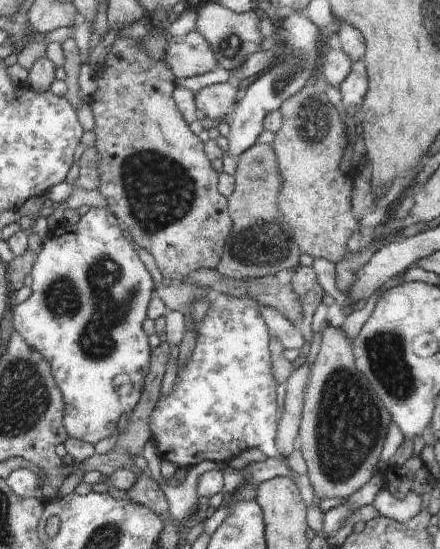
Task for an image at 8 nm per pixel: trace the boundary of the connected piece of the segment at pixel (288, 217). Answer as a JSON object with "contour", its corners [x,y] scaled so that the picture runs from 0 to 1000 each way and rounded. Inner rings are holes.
{"contour":[[[689,158],[675,171],[643,184],[632,197],[643,222],[625,242],[620,273],[630,282],[632,304],[641,317],[641,348],[632,377],[641,395],[657,406],[664,434],[682,457],[714,472],[743,472],[759,483],[775,477],[791,461],[791,441],[805,423],[816,421],[816,404],[800,384],[800,332],[793,317],[768,310],[789,260],[789,231],[773,219],[761,195],[743,182],[725,158]]]}

